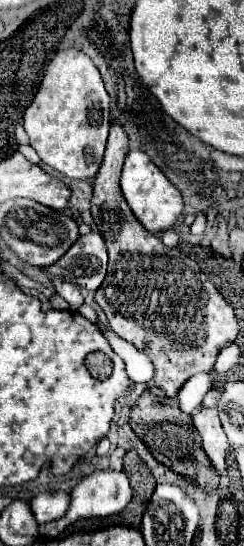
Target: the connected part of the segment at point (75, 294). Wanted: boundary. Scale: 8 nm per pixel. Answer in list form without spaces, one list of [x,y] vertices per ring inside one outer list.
[[[53,279],[53,285],[55,285],[55,291],[71,305],[73,311],[77,311],[77,307],[83,303],[83,295],[79,293],[79,289],[73,285],[73,283],[67,283],[63,279]]]

